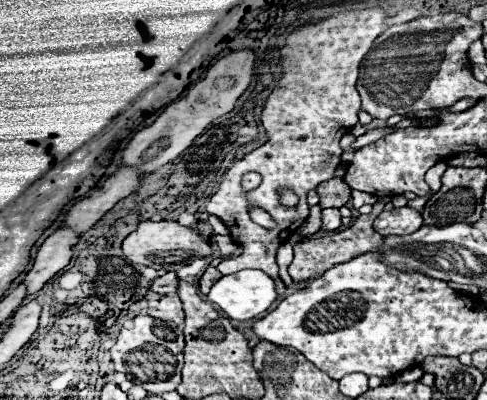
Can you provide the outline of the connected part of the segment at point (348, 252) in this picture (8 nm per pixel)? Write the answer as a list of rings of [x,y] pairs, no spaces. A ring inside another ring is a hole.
[[[375,203],[373,205],[373,213],[371,215],[357,217],[349,229],[339,229],[335,233],[323,233],[323,235],[317,233],[317,237],[309,237],[309,239],[303,239],[301,243],[297,243],[293,247],[293,261],[289,265],[291,279],[295,283],[299,283],[299,281],[311,281],[315,277],[321,277],[333,265],[343,263],[343,261],[349,261],[355,255],[361,255],[365,251],[373,251],[375,245],[381,245],[383,237],[379,233],[375,233],[375,229],[373,229],[373,219],[381,211],[383,211],[383,205],[381,203]]]

